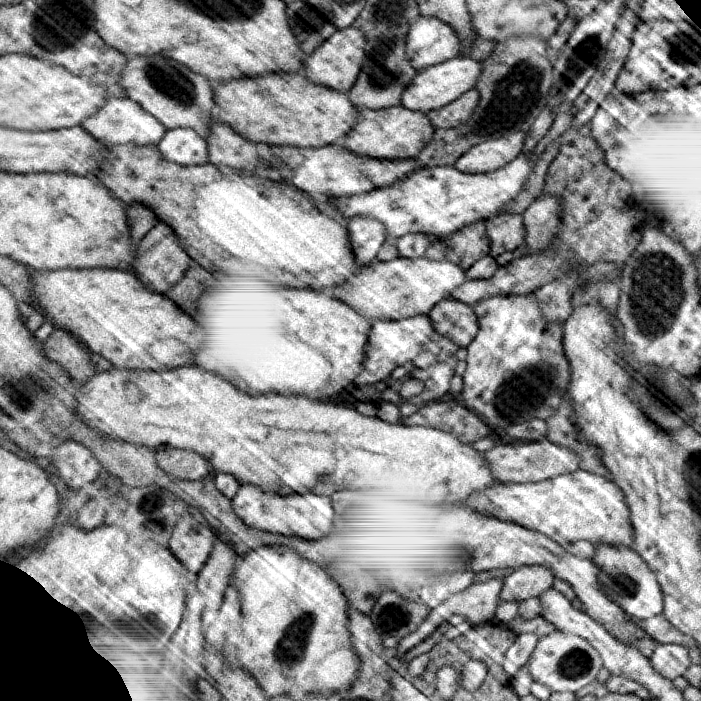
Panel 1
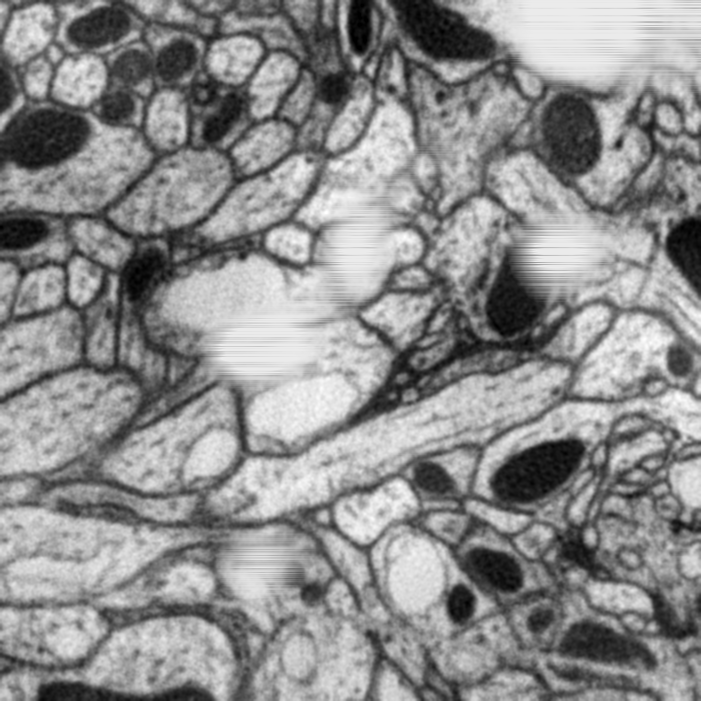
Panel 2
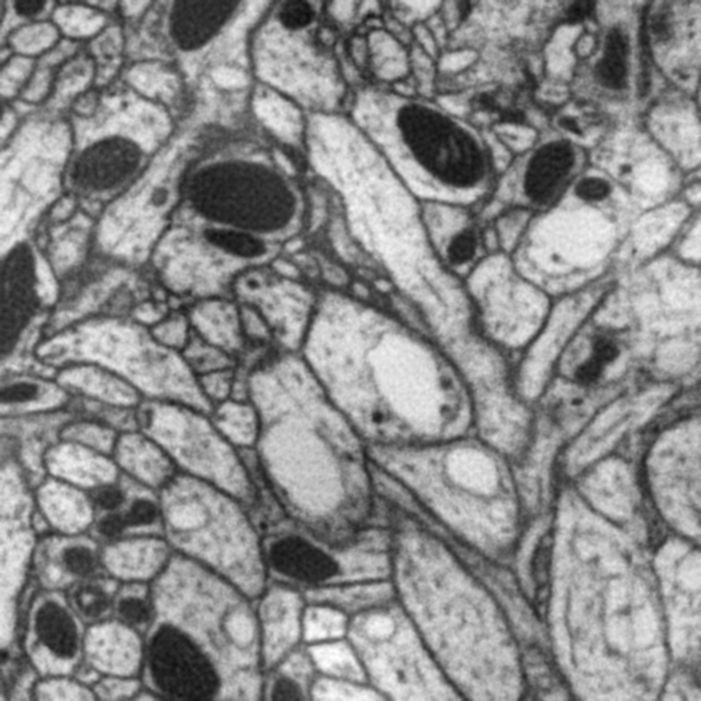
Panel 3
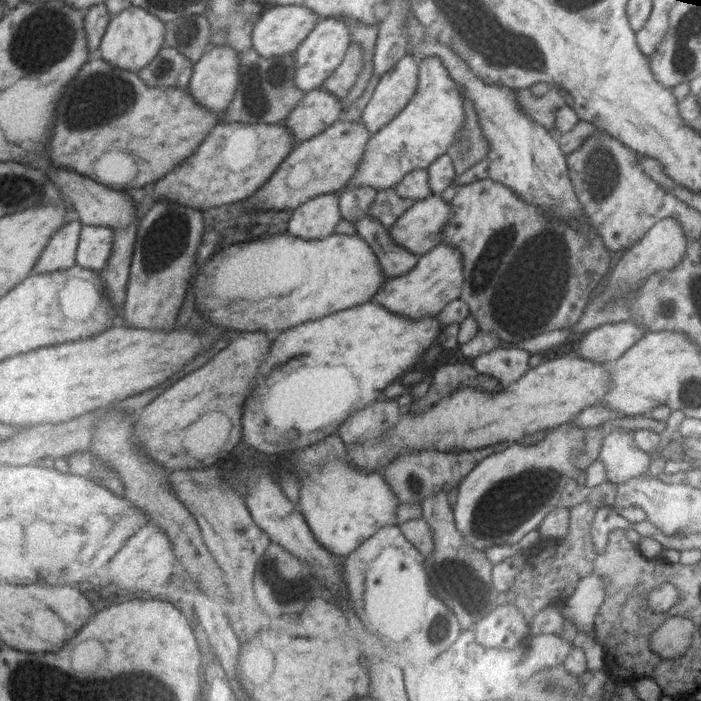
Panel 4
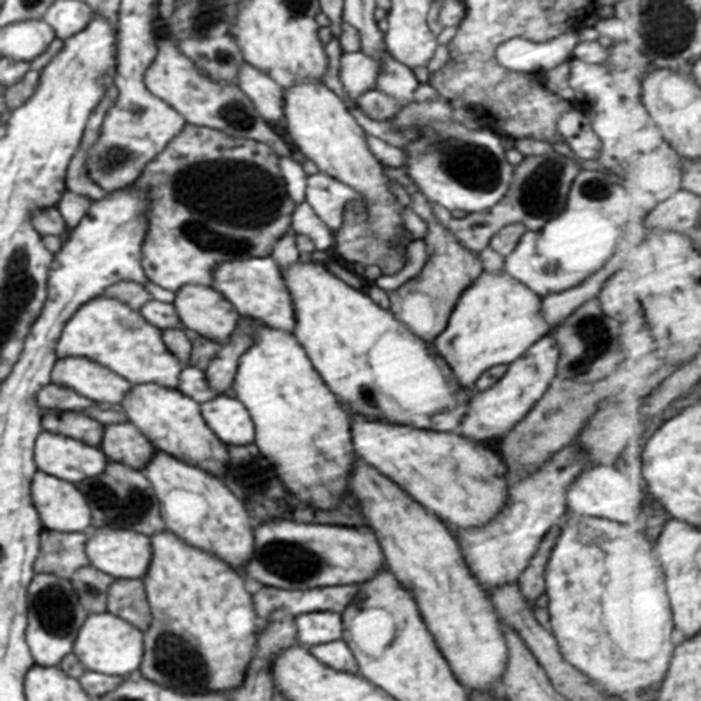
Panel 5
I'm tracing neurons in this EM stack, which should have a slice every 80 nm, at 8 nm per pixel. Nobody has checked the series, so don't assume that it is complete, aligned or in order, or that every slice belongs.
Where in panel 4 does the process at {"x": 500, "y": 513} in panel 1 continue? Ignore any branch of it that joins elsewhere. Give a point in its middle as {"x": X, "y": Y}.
{"x": 665, "y": 369}

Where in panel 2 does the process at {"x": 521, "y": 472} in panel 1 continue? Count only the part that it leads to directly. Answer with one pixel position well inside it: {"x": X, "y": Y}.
{"x": 574, "y": 334}

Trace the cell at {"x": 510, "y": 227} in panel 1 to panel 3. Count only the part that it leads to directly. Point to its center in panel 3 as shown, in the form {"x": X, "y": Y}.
{"x": 172, "y": 332}

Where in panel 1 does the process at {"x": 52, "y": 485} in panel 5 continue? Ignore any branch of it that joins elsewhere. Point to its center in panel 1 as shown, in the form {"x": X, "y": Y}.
{"x": 429, "y": 42}

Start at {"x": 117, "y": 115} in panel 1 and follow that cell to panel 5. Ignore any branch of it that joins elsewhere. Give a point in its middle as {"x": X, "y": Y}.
{"x": 337, "y": 655}

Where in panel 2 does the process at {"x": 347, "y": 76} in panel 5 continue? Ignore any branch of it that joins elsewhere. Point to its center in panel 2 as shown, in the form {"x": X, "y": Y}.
{"x": 624, "y": 454}

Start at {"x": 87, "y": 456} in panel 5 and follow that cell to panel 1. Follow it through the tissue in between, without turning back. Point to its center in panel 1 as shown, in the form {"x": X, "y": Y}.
{"x": 440, "y": 84}

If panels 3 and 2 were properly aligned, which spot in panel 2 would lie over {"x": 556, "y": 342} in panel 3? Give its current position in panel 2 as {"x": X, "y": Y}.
{"x": 327, "y": 545}

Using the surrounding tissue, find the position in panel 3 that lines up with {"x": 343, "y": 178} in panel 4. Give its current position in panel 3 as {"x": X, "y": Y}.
{"x": 187, "y": 405}

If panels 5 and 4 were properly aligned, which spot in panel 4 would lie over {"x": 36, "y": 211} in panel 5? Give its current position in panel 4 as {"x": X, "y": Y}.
{"x": 571, "y": 87}

